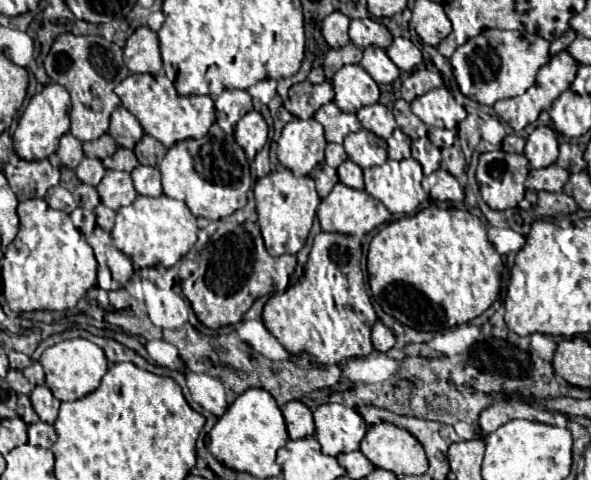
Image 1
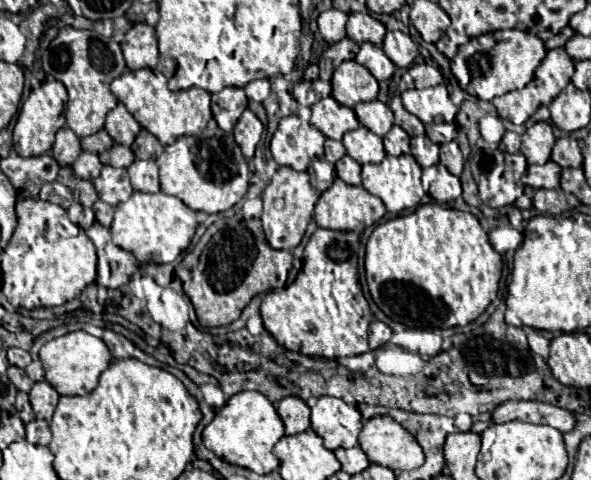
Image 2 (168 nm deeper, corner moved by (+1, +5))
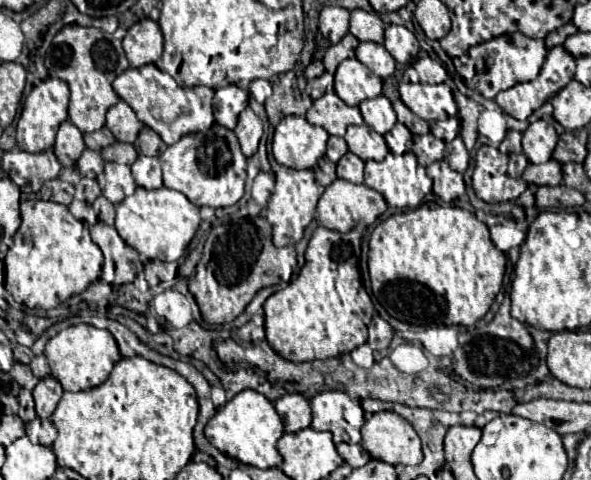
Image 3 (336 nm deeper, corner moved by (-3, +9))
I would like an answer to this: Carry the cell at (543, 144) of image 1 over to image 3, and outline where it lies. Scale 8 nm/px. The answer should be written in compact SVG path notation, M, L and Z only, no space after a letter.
M544 120L532 122L528 130L522 134L522 148L524 148L526 158L532 164L542 164L550 160L556 148L556 142L558 142L556 130Z

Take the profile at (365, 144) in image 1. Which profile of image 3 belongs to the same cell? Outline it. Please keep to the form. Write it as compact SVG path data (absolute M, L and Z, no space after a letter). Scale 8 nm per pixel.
M350 126L344 140L348 142L350 152L360 156L362 160L384 160L388 154L388 146L382 134L374 132L370 126Z

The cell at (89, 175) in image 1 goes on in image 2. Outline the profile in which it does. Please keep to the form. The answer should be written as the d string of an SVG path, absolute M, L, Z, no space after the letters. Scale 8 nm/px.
M82 152L78 156L78 160L72 164L72 170L74 174L80 178L80 180L96 180L100 176L100 170L102 170L102 164L98 160L96 154L92 152Z

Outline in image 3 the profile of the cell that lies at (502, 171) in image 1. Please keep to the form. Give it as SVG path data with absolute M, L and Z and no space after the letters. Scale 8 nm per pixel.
M482 146L476 154L476 166L472 174L472 186L476 196L490 204L514 202L528 186L522 180L526 164L526 156L520 154L518 170L518 166L512 164L508 154L502 154L498 148L492 146Z

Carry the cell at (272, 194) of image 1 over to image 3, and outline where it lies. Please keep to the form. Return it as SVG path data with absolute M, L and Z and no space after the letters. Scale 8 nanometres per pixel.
M280 166L280 170L276 172L276 188L266 206L268 210L266 220L272 224L272 240L276 248L294 246L296 242L302 240L306 226L314 218L318 198L320 198L320 190L318 190L312 170L294 170L294 168Z

